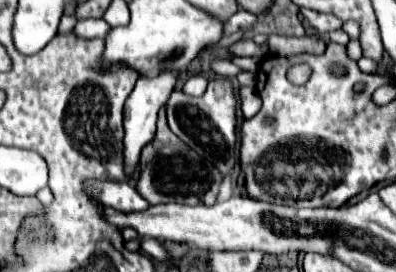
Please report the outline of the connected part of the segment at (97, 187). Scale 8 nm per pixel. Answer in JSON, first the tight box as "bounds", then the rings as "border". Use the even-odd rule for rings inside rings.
{"bounds":[87,180,147,212],"border":[[[91,180],[87,190],[105,206],[119,212],[141,212],[147,208],[147,202],[129,182],[111,182],[111,180]]]}

